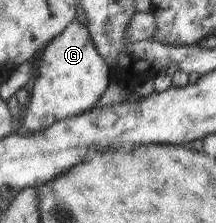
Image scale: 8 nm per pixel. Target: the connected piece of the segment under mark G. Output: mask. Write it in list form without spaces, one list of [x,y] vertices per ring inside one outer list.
[[[77,19],[59,37],[49,41],[34,63],[35,72],[29,85],[31,97],[21,123],[22,131],[27,133],[44,130],[56,121],[93,109],[112,80],[108,65],[90,41],[88,27]]]

